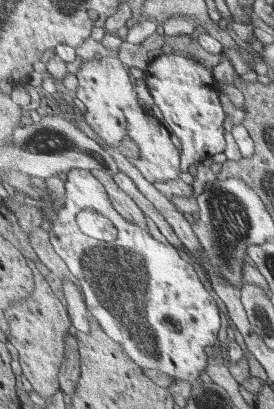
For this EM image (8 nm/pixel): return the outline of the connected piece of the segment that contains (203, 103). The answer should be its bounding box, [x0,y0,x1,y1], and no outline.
[146,52,226,172]

